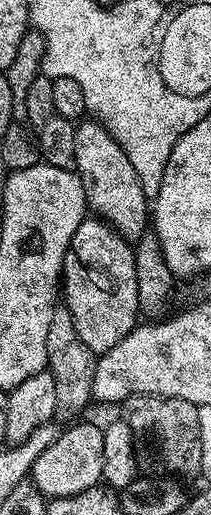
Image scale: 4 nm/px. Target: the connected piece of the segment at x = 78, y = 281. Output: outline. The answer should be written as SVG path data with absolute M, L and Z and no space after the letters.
M85 217L74 229L64 258L62 303L78 329L78 337L92 351L114 349L138 325L138 273L134 273L134 247L99 217Z

